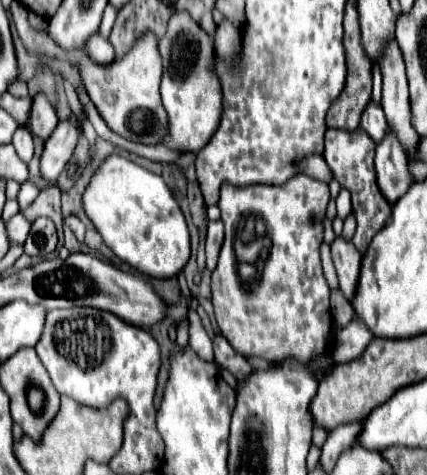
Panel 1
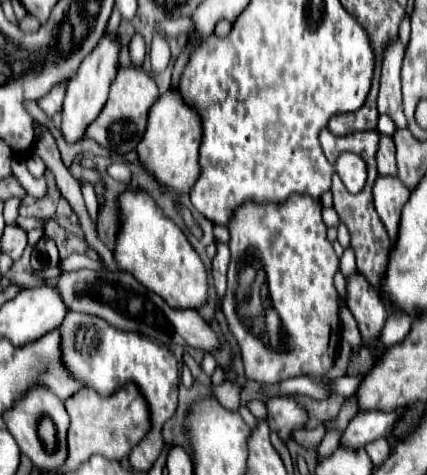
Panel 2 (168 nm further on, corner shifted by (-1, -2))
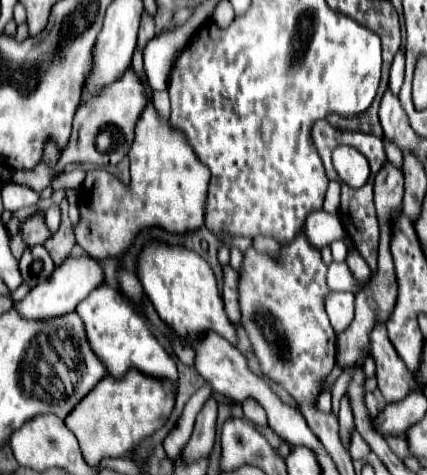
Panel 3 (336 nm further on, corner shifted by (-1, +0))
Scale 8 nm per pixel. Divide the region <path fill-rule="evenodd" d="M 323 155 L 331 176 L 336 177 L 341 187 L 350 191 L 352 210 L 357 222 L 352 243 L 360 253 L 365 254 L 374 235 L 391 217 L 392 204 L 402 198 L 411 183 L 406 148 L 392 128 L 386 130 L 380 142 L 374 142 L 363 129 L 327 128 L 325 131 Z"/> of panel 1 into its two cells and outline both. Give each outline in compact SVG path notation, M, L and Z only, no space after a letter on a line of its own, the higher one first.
M327 128L325 131L325 149L323 155L331 176L336 177L341 187L350 191L352 196L352 210L357 222L352 243L360 253L365 254L368 244L371 243L374 235L391 217L392 204L388 203L385 195L382 195L378 187L375 170L375 147L370 135L363 129L351 130L347 128Z
M392 128L386 130L385 137L375 147L375 170L378 187L388 203L396 203L402 198L411 183L406 148Z

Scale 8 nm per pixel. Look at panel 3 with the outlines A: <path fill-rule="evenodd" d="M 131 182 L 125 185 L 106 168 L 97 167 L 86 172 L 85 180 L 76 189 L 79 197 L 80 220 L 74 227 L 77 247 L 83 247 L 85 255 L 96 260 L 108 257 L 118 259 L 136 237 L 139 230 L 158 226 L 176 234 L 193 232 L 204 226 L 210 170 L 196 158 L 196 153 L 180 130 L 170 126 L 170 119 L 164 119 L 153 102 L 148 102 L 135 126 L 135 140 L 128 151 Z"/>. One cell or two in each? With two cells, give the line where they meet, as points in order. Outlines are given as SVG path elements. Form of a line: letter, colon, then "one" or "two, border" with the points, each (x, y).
A: one

